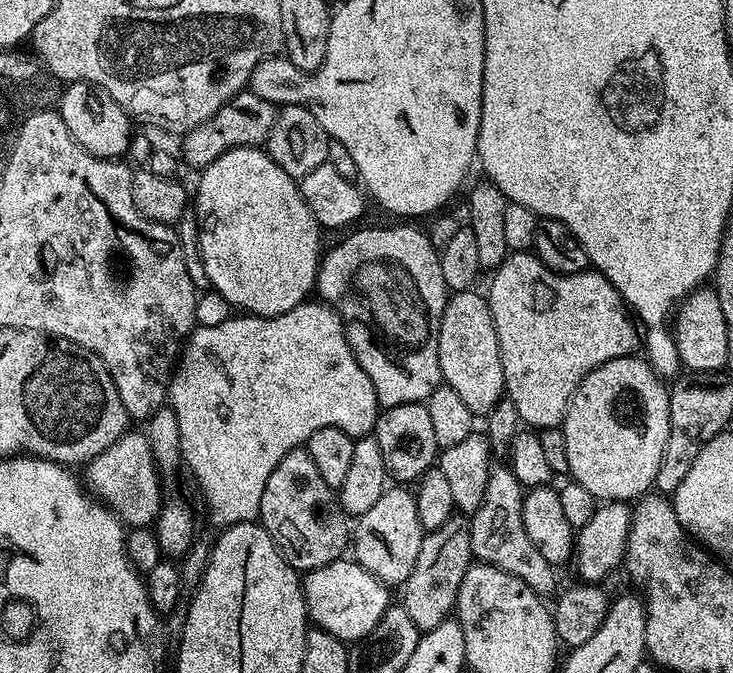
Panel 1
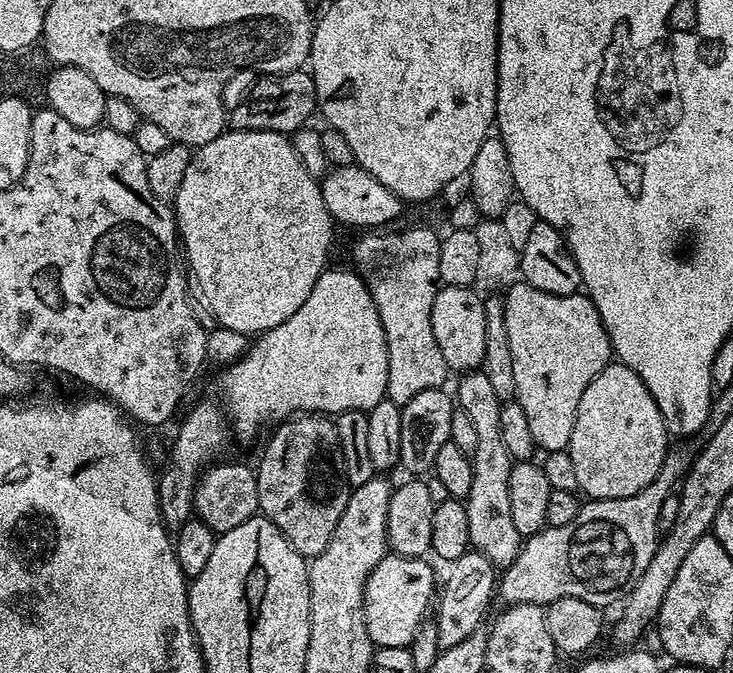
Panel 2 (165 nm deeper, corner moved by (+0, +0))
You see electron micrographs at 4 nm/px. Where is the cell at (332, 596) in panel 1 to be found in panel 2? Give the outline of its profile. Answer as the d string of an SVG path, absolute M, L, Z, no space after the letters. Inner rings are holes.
M385 554L369 574L364 587L364 617L366 630L376 648L409 647L421 624L425 623L427 616L424 615L427 612L429 615L438 588L438 580L436 584L436 576L428 562L419 556Z

